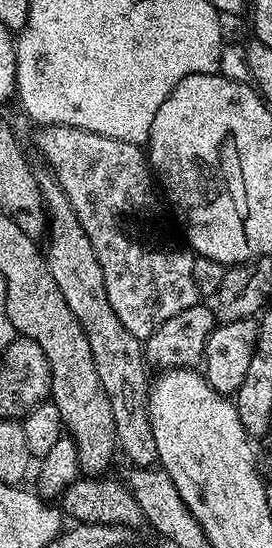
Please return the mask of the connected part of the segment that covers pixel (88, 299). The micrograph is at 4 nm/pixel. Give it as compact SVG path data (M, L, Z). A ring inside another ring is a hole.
M45 171L37 178L41 188L41 199L47 206L47 242L49 250L43 256L49 265L51 279L55 279L55 287L67 299L67 307L71 307L71 315L79 319L79 327L87 335L87 343L91 343L91 359L95 359L95 371L99 371L99 383L103 383L103 391L107 399L111 399L111 415L115 415L115 435L118 450L133 467L153 467L158 464L155 447L155 431L151 431L149 418L150 370L147 368L142 338L131 335L123 323L119 323L119 315L111 308L111 299L107 299L107 287L103 283L103 267L99 267L99 259L91 247L91 239L83 231L67 195L52 173Z

